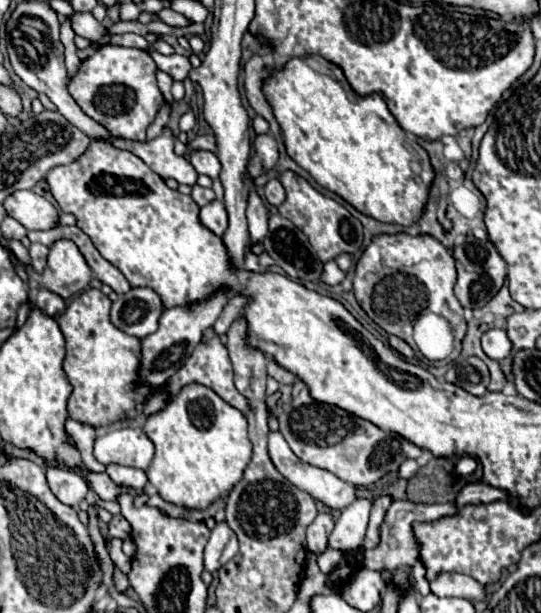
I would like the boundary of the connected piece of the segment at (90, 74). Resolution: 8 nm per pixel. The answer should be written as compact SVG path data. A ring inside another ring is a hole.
M105 44L95 50L93 56L83 60L79 72L69 82L69 94L81 106L81 110L103 124L113 136L145 140L145 132L157 116L163 104L163 94L155 80L157 66L149 52Z

